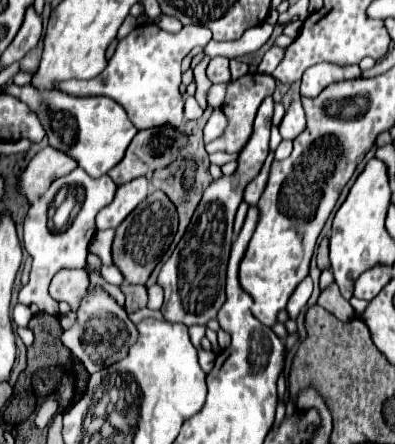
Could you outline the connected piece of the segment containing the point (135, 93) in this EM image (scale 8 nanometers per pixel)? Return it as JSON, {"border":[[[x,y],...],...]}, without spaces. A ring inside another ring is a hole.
{"border":[[[141,23],[137,25],[125,39],[119,41],[113,57],[109,59],[109,65],[105,71],[91,79],[91,81],[61,81],[57,83],[57,89],[75,95],[75,97],[93,97],[93,95],[105,95],[117,101],[129,115],[131,123],[135,125],[137,131],[151,129],[151,127],[165,127],[171,125],[175,131],[183,123],[183,97],[179,91],[181,85],[181,61],[195,49],[195,47],[205,47],[211,41],[211,31],[201,25],[185,25],[179,33],[167,33],[159,29],[153,23]]]}

